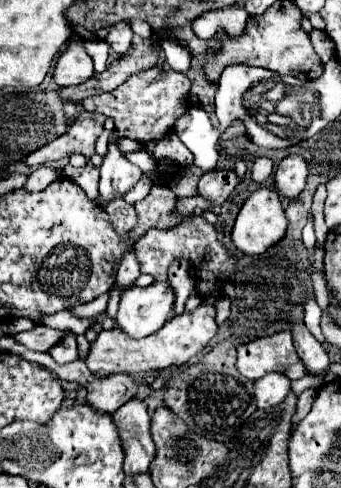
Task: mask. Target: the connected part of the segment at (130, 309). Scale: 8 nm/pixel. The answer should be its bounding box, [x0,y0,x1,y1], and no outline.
[116,282,174,338]

